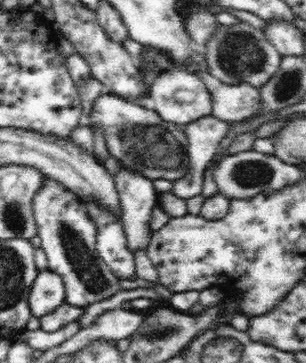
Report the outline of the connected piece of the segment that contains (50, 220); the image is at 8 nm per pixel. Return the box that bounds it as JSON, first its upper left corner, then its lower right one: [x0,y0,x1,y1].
[32,175,120,308]

